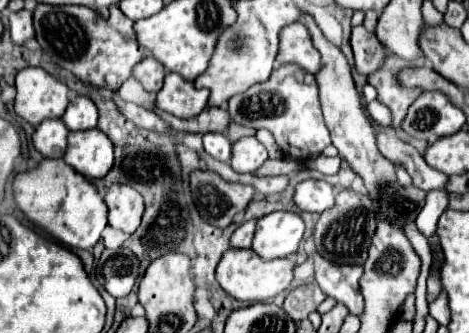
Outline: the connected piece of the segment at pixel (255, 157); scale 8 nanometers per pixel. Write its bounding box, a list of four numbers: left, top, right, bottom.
[230,137,266,173]

